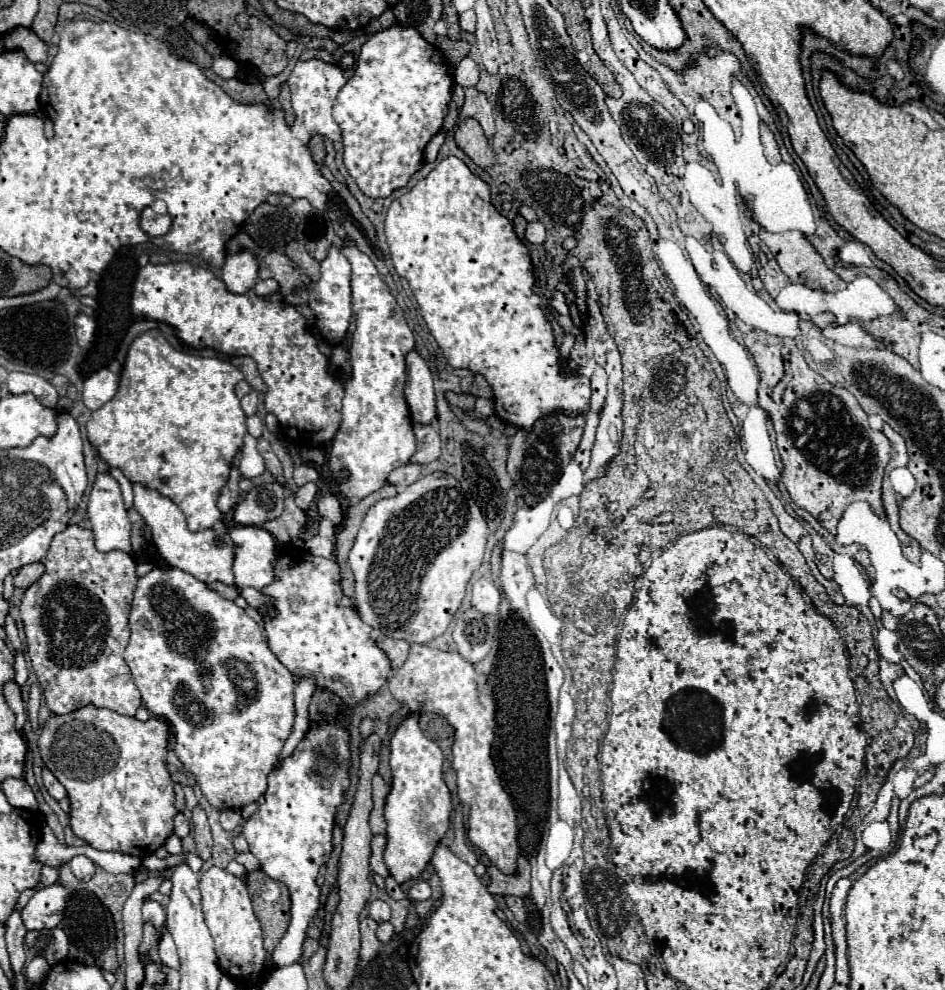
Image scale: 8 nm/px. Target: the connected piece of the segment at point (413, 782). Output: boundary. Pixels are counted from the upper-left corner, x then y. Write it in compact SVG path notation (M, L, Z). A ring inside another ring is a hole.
M418 713L406 717L390 739L390 769L394 779L384 809L388 823L388 845L384 861L398 885L404 885L406 881L418 877L424 871L426 863L432 859L438 841L448 829L452 813L450 791L442 775L444 755L434 741L424 737L418 727L418 717Z

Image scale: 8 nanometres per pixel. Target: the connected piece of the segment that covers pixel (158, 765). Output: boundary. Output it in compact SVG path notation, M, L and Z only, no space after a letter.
M86 705L68 715L52 715L38 739L44 765L64 785L70 799L70 825L76 837L100 851L118 851L144 859L166 843L174 829L174 783L166 769L170 727L160 717L138 721L110 709Z

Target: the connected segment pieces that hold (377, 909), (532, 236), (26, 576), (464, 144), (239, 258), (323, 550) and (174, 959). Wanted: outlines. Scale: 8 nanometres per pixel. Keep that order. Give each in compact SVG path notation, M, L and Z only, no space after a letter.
M374 899L374 901L368 905L368 911L370 911L370 917L372 917L376 923L382 923L382 921L388 921L388 919L390 919L390 907L388 907L386 901Z
M534 221L534 223L528 223L526 227L526 241L528 243L534 243L534 245L540 245L546 237L546 229L540 221Z
M30 563L30 565L24 565L18 575L14 577L14 585L20 587L20 589L28 589L34 581L38 581L38 577L42 577L44 573L44 565L42 563Z
M476 119L460 121L454 133L454 141L478 167L488 169L494 165L494 151Z
M244 249L226 257L222 267L222 281L232 293L246 293L258 281L258 259L252 251Z
M314 535L312 539L308 539L304 543L306 551L312 553L312 555L318 555L318 557L326 557L326 559L332 559L334 557L334 541L332 539L326 539L322 535Z
M164 933L160 937L160 959L164 961L166 967L172 967L172 969L178 969L180 967L176 945L174 945L174 939L170 937L170 933Z

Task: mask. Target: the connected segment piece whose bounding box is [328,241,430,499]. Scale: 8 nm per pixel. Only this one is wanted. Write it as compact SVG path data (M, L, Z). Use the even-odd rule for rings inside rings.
M350 241L342 245L342 253L348 257L348 261L352 265L352 311L354 314L351 323L355 324L352 345L350 345L352 377L344 381L346 395L342 401L342 425L332 441L328 467L332 471L332 477L334 477L340 493L346 499L364 499L366 495L370 495L370 493L378 491L382 485L386 485L386 477L396 467L406 465L416 451L412 419L410 419L410 411L408 411L408 405L404 399L404 383L406 383L404 355L410 349L416 349L425 359L430 353L421 340L419 348L416 346L415 337L407 324L403 309L396 303L394 296L390 295L387 279L384 282L384 279L378 275L370 257L364 255L362 251L358 251ZM340 471L346 471L346 475L340 477Z

